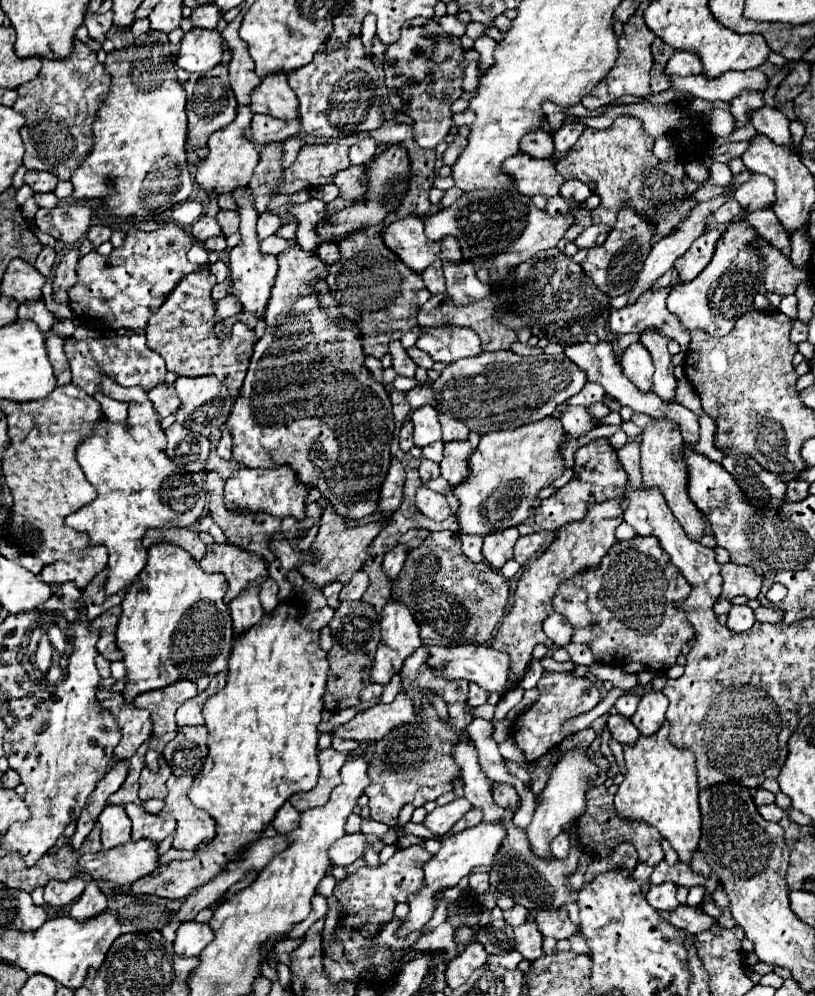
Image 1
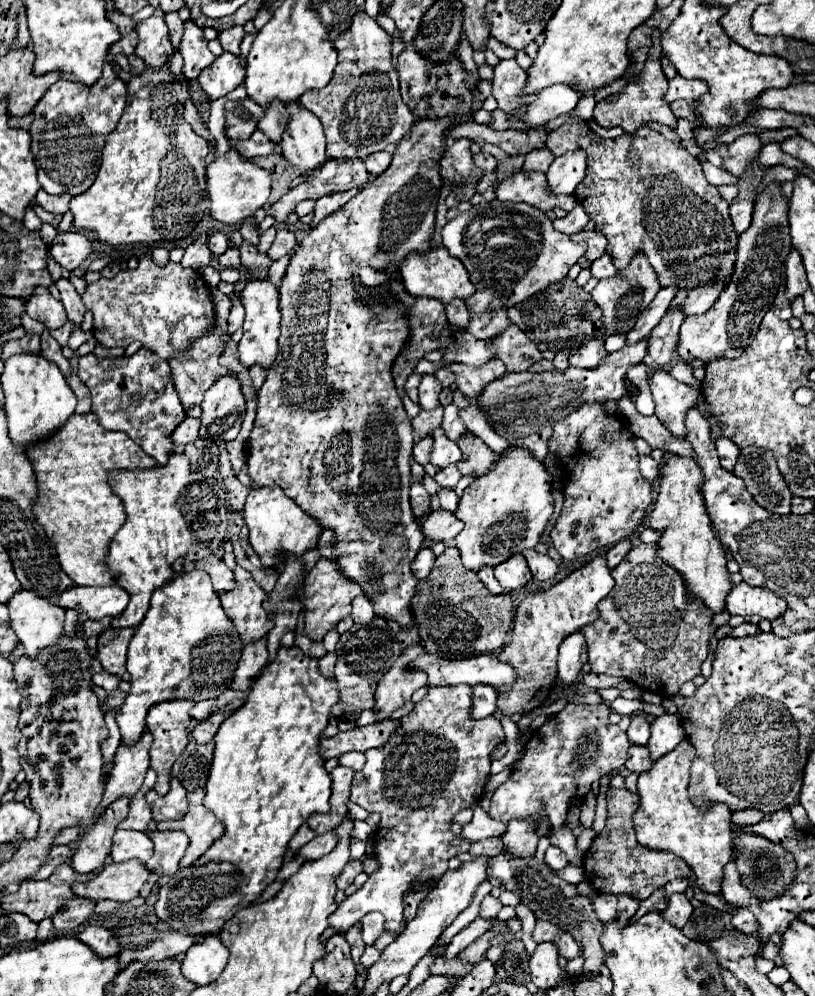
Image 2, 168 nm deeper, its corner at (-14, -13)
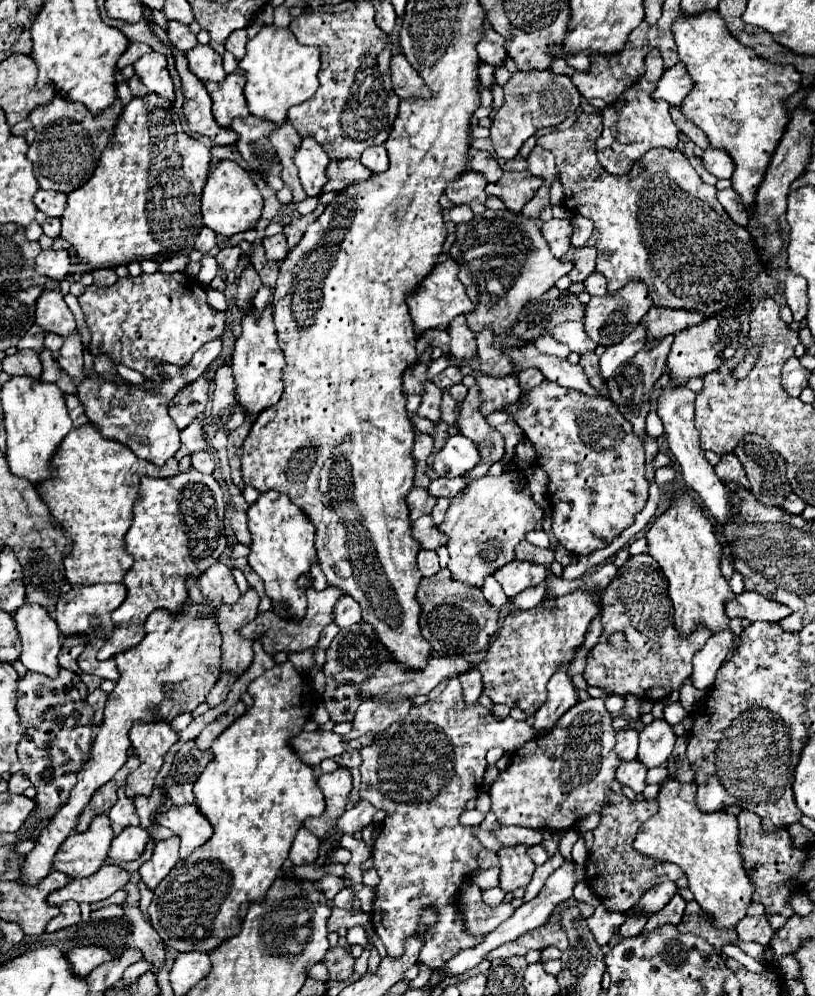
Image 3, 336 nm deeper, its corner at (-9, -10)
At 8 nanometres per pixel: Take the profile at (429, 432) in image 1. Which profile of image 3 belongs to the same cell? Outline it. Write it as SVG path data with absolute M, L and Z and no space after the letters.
M459 433L449 437L445 447L435 455L433 469L441 477L463 477L467 471L477 467L479 461L481 457L477 445Z

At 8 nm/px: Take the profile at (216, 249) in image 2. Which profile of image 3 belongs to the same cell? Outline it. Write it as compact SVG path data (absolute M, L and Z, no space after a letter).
M203 227L203 229L199 231L197 239L195 239L195 249L201 251L201 253L207 253L207 251L211 251L215 245L217 245L217 235L215 235L211 229Z

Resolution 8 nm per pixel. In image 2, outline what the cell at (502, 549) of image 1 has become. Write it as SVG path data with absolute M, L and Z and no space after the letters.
M516 554L516 556L510 556L508 560L504 560L504 564L498 564L494 568L496 572L496 580L500 582L500 586L506 590L506 592L512 592L512 590L518 590L522 588L528 580L532 580L532 574L530 574L530 568L524 560L522 554Z

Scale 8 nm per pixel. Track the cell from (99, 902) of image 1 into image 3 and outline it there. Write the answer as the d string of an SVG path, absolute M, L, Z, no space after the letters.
M75 947L67 955L75 977L87 977L95 967L113 959L105 947Z

